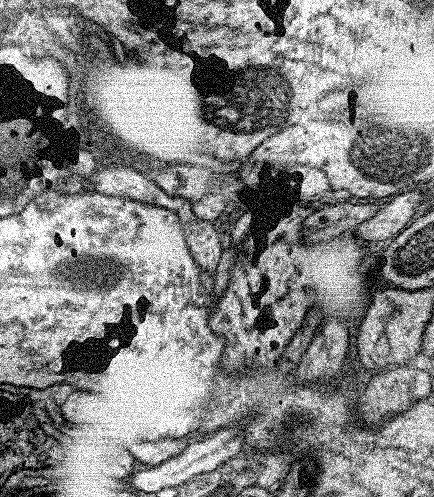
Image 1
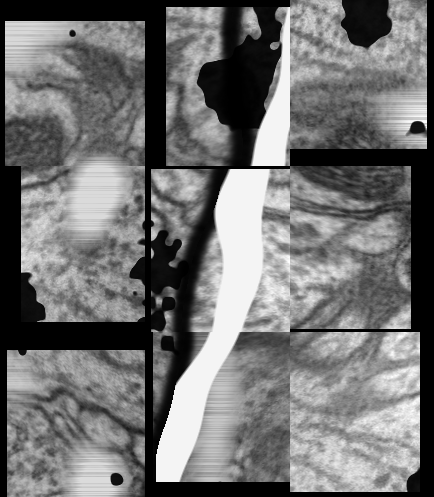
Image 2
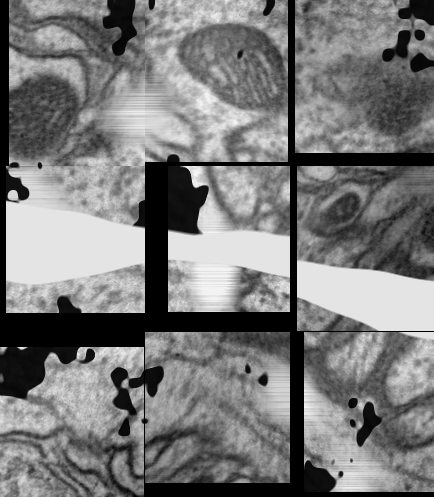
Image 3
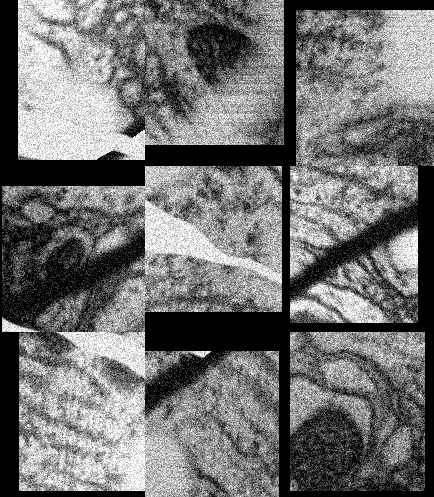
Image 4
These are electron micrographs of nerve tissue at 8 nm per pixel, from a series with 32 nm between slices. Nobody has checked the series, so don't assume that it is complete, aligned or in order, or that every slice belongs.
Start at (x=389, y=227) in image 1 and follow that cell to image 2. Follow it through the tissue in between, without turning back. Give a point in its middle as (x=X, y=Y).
(x=379, y=238)

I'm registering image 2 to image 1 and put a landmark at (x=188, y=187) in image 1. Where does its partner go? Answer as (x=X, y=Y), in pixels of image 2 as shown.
(x=182, y=193)

